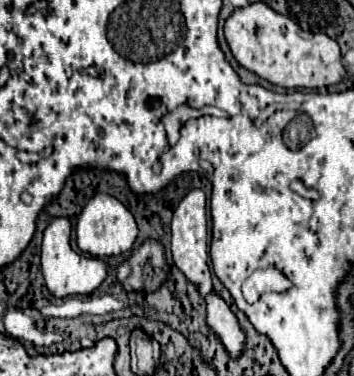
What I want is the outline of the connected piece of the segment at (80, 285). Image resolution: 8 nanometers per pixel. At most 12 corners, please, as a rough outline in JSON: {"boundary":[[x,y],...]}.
{"boundary":[[71,222],[43,233],[41,269],[55,297],[87,295],[107,277],[97,257],[75,253]]}

